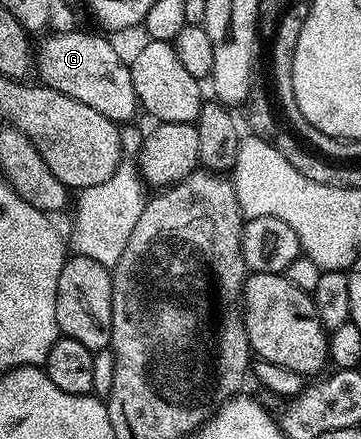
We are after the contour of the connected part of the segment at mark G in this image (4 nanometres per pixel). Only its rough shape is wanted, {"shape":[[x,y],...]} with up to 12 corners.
{"shape":[[61,33],[39,53],[48,88],[118,123],[139,113],[104,36]]}

